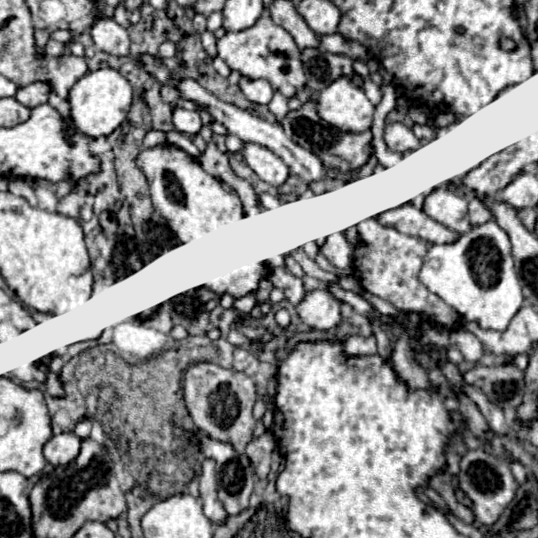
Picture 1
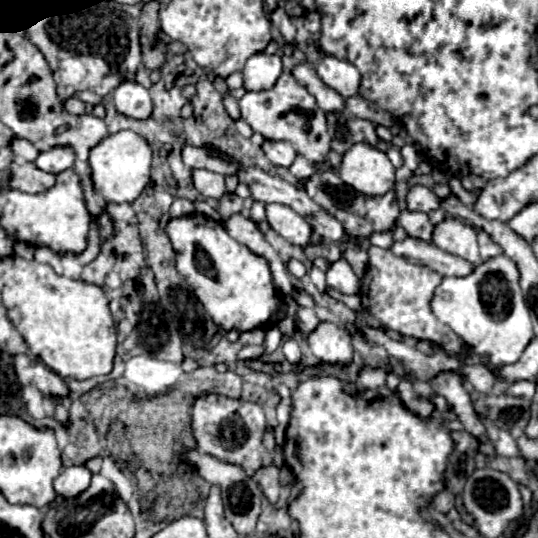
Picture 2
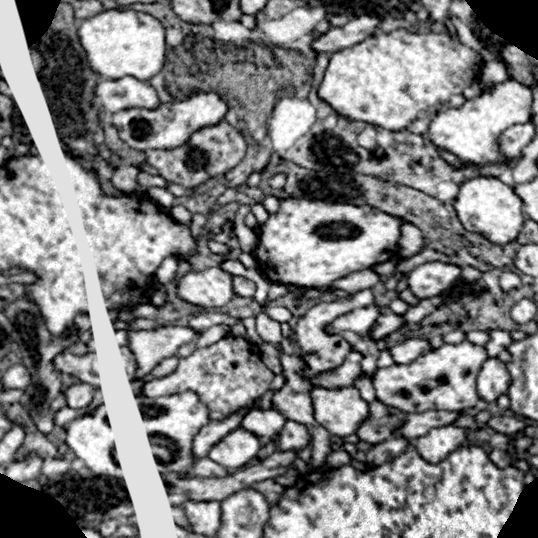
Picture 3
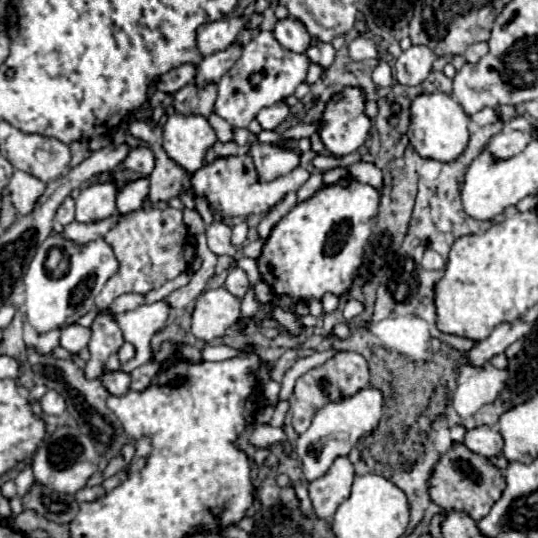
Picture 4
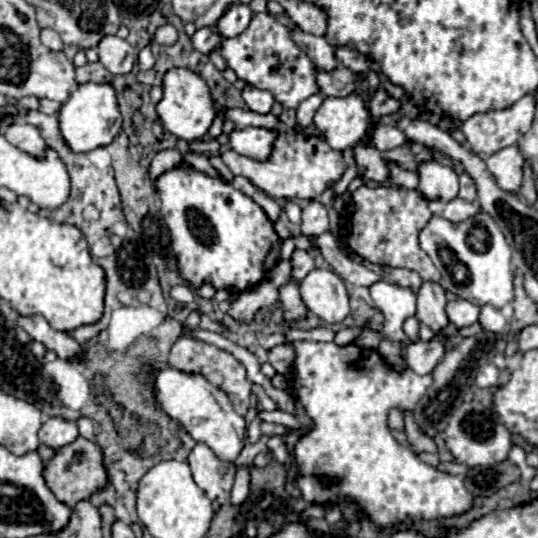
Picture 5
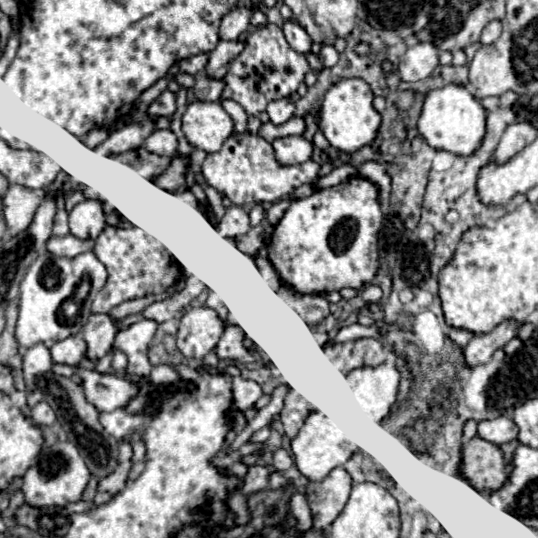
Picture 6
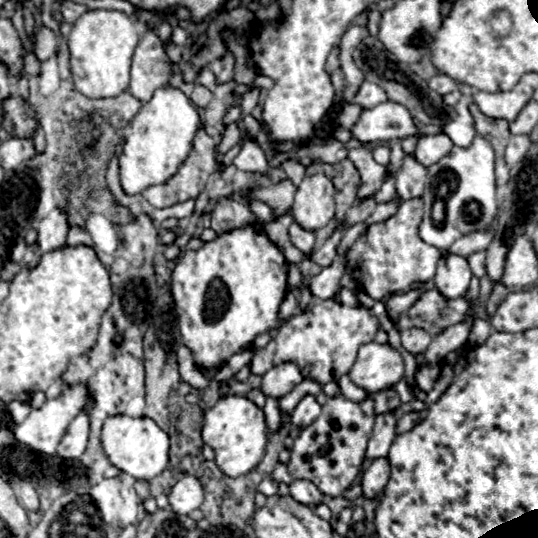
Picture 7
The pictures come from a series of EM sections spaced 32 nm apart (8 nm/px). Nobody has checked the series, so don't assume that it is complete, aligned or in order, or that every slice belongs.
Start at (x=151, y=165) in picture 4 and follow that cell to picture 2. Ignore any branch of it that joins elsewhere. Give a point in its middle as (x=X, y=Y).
(x=419, y=199)

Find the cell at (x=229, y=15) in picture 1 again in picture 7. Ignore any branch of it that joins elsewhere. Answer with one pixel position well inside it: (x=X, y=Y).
(x=307, y=493)

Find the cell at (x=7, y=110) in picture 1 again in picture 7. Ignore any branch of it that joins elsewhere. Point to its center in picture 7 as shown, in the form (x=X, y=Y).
(x=72, y=444)

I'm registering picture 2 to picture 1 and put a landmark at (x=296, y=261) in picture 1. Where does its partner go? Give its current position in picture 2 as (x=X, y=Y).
(x=303, y=287)

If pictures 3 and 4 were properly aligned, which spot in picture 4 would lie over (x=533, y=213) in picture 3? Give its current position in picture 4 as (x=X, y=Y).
(x=457, y=87)

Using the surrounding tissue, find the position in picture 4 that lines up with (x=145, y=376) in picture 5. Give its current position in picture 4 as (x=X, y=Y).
(x=395, y=390)

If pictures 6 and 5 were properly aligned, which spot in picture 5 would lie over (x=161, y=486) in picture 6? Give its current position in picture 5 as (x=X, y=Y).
(x=370, y=450)

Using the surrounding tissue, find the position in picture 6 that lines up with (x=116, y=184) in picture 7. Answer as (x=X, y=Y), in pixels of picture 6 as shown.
(x=407, y=377)

